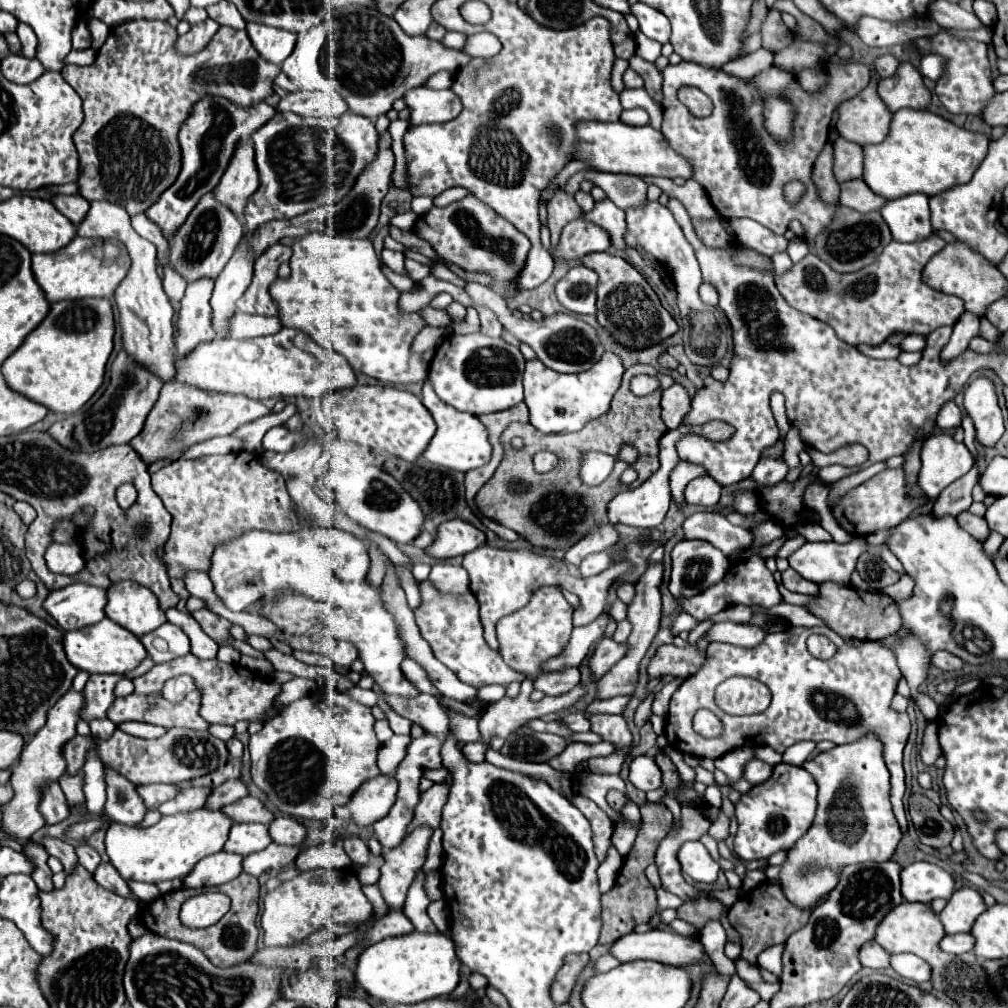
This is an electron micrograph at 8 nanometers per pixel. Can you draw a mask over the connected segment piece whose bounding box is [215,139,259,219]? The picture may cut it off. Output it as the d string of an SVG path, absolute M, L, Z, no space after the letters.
M241 139L219 185L215 187L215 195L221 203L231 207L241 219L245 203L255 193L257 187L259 187L259 175L255 163L255 149L249 139Z

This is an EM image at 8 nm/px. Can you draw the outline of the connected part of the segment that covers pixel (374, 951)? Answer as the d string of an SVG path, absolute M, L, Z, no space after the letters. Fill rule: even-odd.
M409 933L403 937L387 937L379 943L369 945L357 961L357 969L355 969L355 983L371 997L387 1003L387 1005L413 1005L413 1003L421 1003L427 999L435 999L435 997L443 997L449 995L457 983L459 983L459 967L461 961L455 955L455 947L453 941L449 937L445 937L443 933Z

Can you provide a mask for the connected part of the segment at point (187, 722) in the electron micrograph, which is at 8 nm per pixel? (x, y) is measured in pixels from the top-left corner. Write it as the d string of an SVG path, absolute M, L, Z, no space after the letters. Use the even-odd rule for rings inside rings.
M191 691L181 703L169 703L161 697L141 697L141 695L127 695L117 697L107 717L115 725L125 721L145 721L161 727L187 727L187 729L209 729L209 723L199 715L201 693Z

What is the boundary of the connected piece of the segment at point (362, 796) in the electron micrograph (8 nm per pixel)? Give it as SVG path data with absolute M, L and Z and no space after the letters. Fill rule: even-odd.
M391 775L369 779L357 793L353 793L353 799L345 805L351 811L349 821L357 827L375 825L379 819L383 819L385 813L389 813L391 805L395 803L395 793L397 781Z

